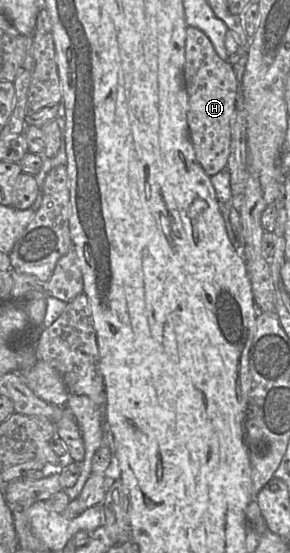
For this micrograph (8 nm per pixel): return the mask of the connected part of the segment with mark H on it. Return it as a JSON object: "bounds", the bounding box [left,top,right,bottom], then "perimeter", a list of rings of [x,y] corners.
{"bounds":[183,25,238,177],"perimeter":[[[189,25],[186,29],[183,75],[188,96],[189,137],[196,160],[211,177],[227,166],[237,116],[238,81],[231,64],[217,55],[209,38],[198,28]]]}

